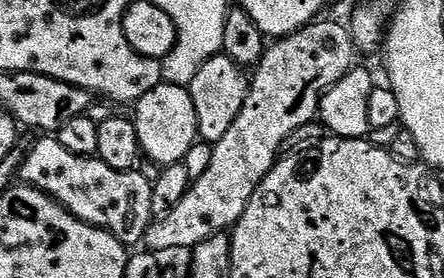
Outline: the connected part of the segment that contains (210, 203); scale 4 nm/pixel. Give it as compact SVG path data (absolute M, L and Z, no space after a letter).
M313 21L301 31L286 35L275 40L276 43L267 48L259 67L255 68L248 85L248 96L244 107L238 113L234 125L226 129L226 137L222 137L213 146L213 157L210 165L197 179L192 180L186 197L170 209L170 213L159 216L148 224L142 238L149 252L184 251L195 249L210 237L231 232L236 222L246 213L246 205L250 205L250 197L258 189L258 185L268 176L270 169L276 164L282 148L287 144L299 127L305 127L317 118L320 109L320 98L325 95L347 71L354 66L352 58L358 55L352 43L352 32L340 23L320 23Z

